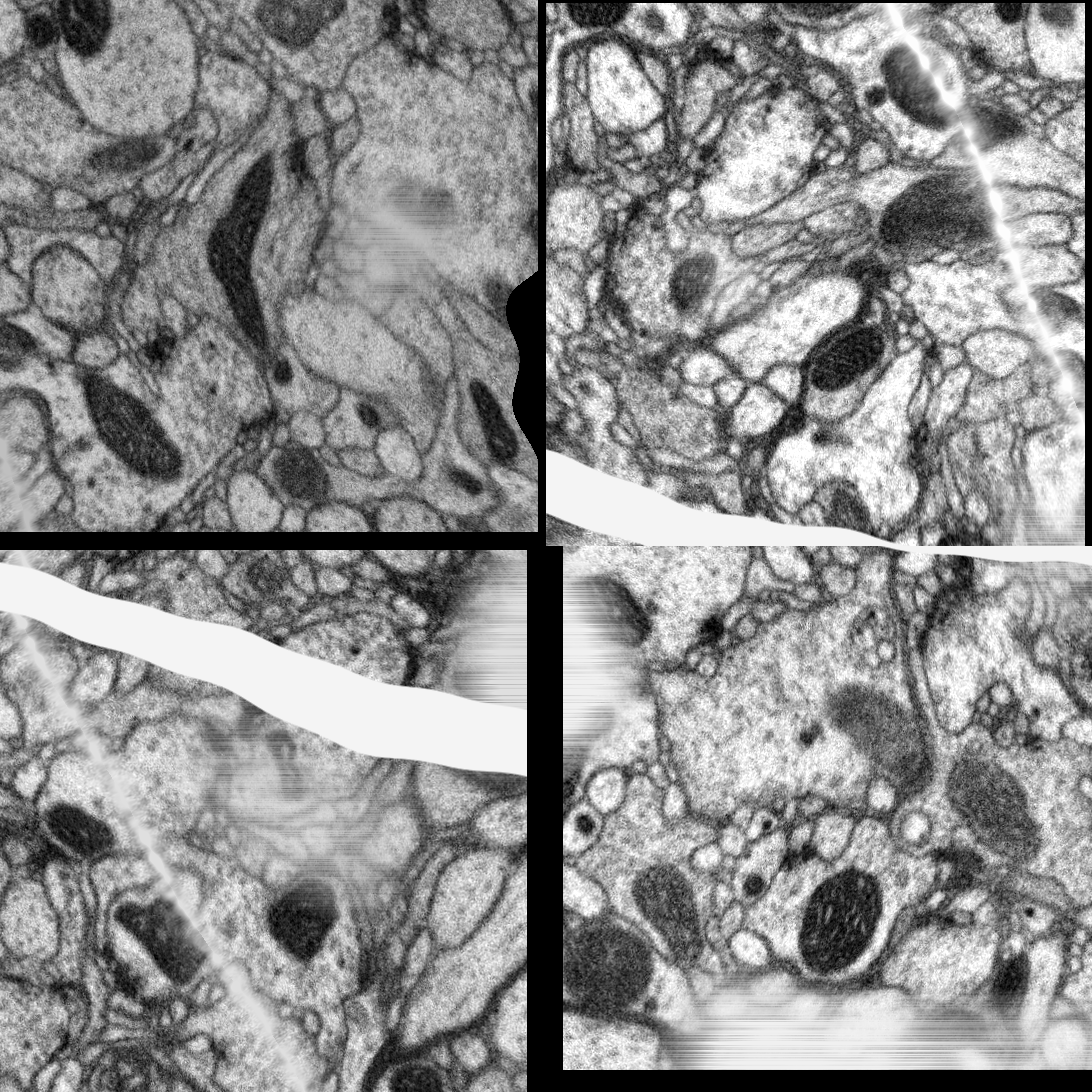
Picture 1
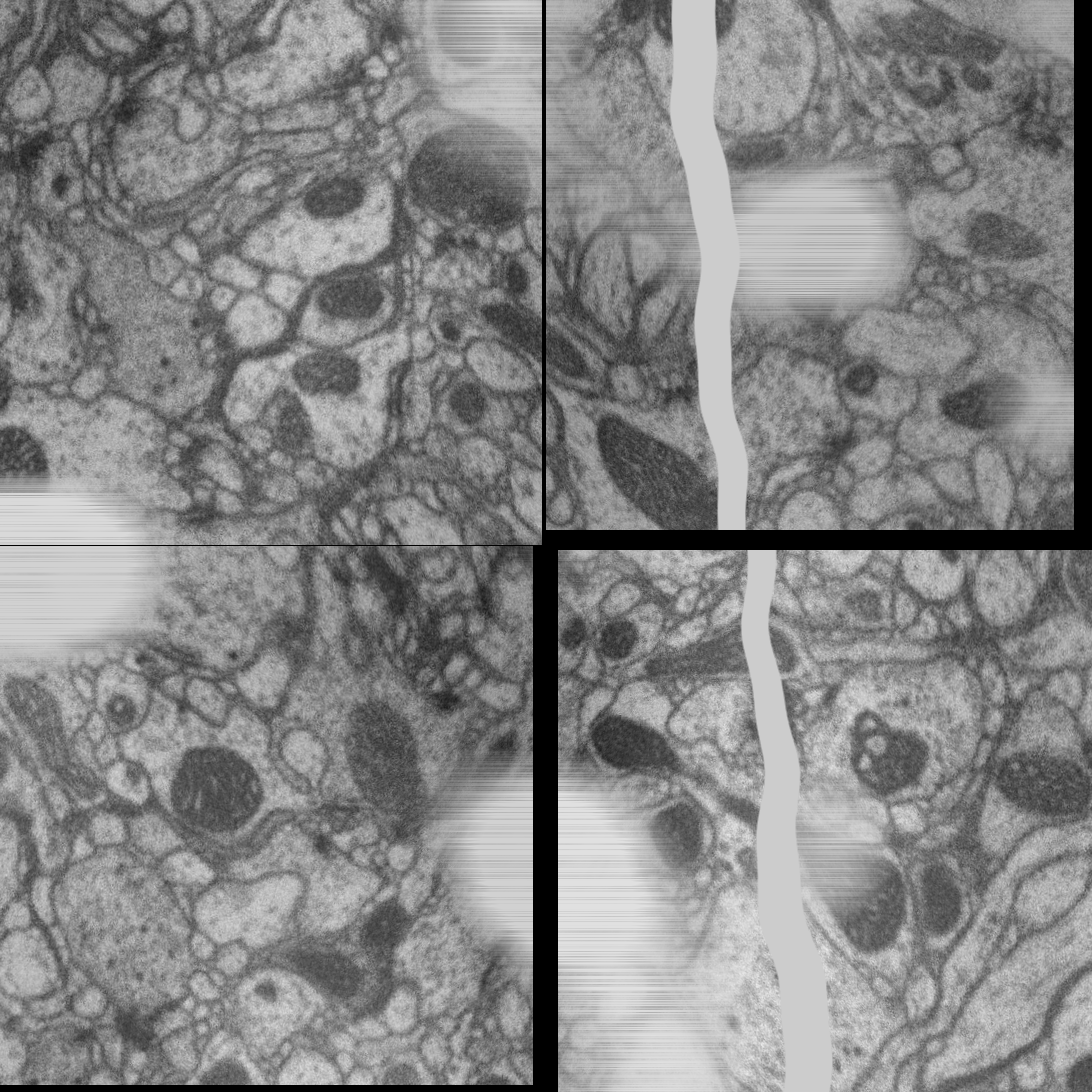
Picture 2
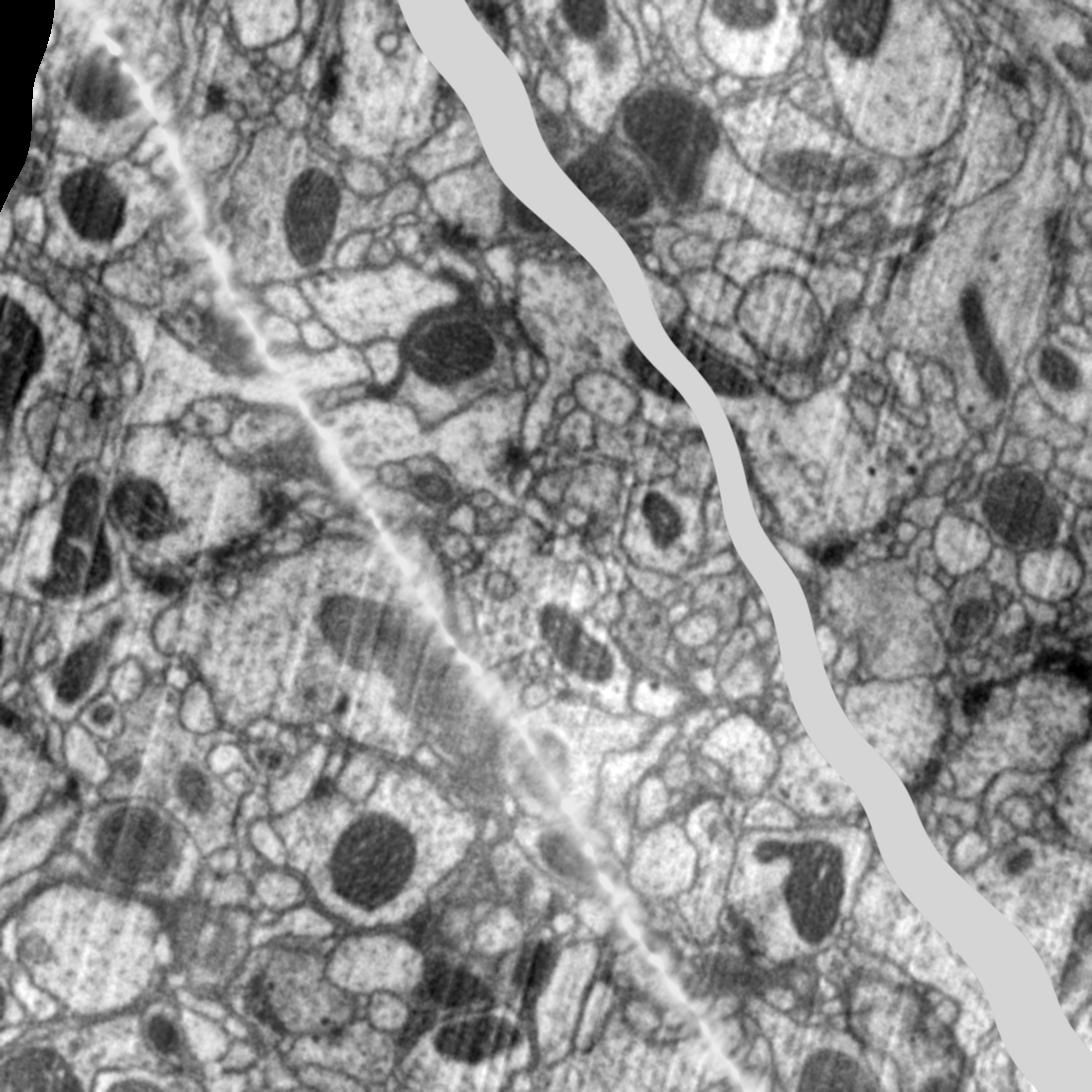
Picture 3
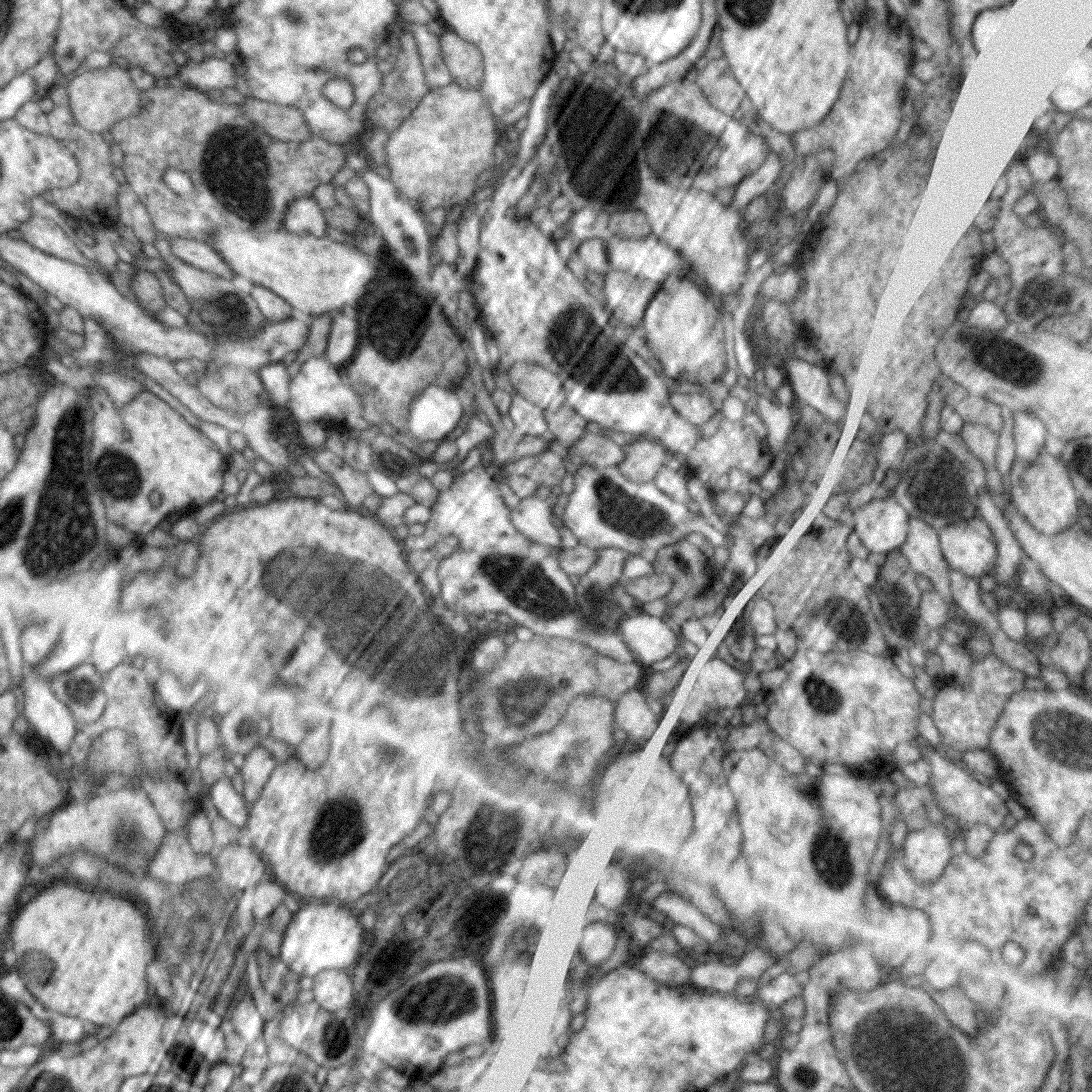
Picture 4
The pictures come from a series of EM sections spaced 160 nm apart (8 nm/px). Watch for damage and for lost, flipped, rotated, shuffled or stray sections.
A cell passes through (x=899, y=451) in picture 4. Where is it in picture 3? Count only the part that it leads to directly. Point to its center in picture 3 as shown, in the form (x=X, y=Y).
(x=1027, y=416)

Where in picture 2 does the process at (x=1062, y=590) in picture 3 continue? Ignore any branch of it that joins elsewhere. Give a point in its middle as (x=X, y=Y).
(x=935, y=565)

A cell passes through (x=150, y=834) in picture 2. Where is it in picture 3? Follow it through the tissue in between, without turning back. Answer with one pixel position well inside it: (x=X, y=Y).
(x=280, y=891)

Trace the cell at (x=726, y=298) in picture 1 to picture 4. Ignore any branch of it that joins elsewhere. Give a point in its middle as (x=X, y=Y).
(x=307, y=216)

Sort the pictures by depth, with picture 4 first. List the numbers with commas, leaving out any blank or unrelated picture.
4, 3, 1, 2

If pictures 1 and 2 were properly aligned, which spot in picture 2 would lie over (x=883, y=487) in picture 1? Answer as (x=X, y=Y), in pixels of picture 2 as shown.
(x=353, y=435)

